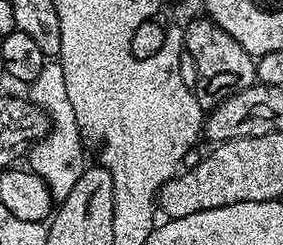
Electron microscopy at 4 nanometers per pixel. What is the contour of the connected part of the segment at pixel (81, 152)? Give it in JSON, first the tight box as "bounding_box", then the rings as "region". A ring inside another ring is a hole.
{"bounding_box":[27,62,87,202],"region":[[[47,62],[43,66],[39,78],[27,85],[27,99],[34,106],[41,108],[49,118],[49,132],[28,150],[27,167],[30,172],[43,178],[54,201],[59,202],[64,196],[71,194],[75,182],[79,182],[87,167],[85,141],[81,139],[75,110],[71,110],[71,98],[67,98],[67,78],[59,62]]]}

